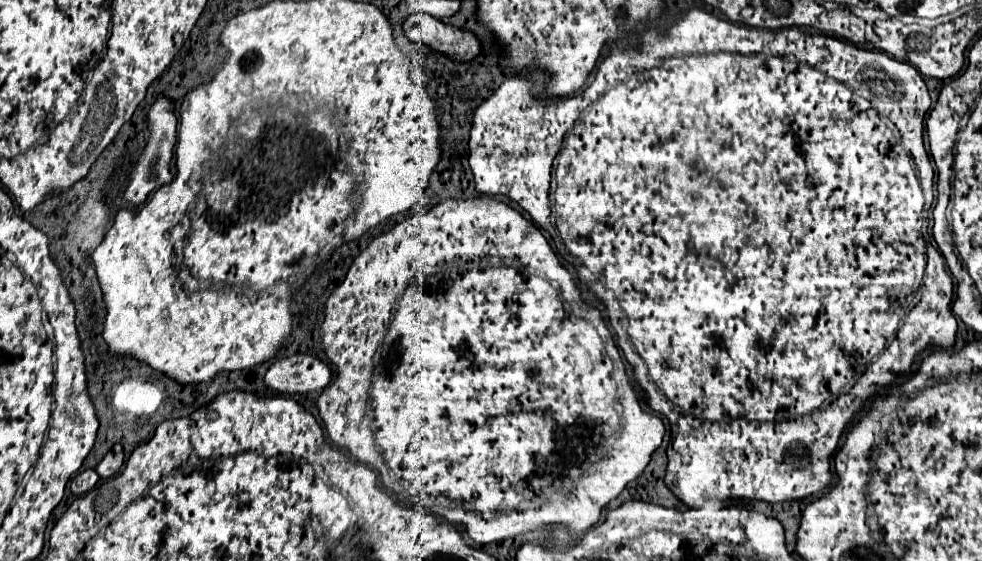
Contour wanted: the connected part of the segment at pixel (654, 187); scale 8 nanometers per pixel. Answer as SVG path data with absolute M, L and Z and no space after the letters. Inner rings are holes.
M693 8L687 14L683 14L681 20L677 20L669 28L667 34L661 36L655 30L649 30L643 38L641 50L633 48L625 52L619 50L611 52L609 58L601 62L593 84L587 86L579 96L545 102L531 94L531 84L527 80L509 78L499 86L499 90L491 98L487 98L475 110L469 138L469 166L473 170L475 188L485 194L503 194L519 202L519 206L527 210L531 218L553 236L555 244L559 230L567 250L579 256L581 262L607 288L615 292L617 298L613 298L613 292L605 290L605 286L601 286L599 282L591 284L591 290L607 306L619 348L623 350L625 358L635 366L635 376L639 384L647 390L649 406L665 414L667 420L671 422L670 431L673 432L673 440L667 447L669 464L665 484L673 490L673 494L679 500L689 504L689 507L695 500L698 501L699 496L721 502L763 500L775 504L801 500L815 492L825 490L833 482L831 456L837 450L839 438L845 432L845 428L853 422L855 414L863 410L865 402L869 398L875 398L875 394L881 394L885 388L893 386L893 380L897 382L899 378L907 376L911 372L915 358L921 352L955 346L957 320L951 312L953 280L945 268L941 252L933 246L929 234L929 208L934 201L932 187L935 175L931 159L923 146L923 118L929 106L931 98L917 68L913 68L909 62L899 62L885 52L863 50L849 42L825 34L811 34L799 28L785 28L775 32L737 26L727 20L715 18L699 8ZM589 92L605 92L601 94L601 98L597 98L599 100L597 104L591 104L591 110L589 110ZM553 160L557 178L557 188L553 192L555 198L553 212L557 228L551 224L551 200L549 200ZM633 194L641 196L639 198L641 206L635 206ZM683 270L687 272L689 280L683 278ZM621 308L629 320L627 328L629 336L625 334L625 318L621 318ZM629 338L635 344L635 350L647 362L647 366L643 360L639 360L639 354L633 350ZM865 370L877 370L877 378L873 378L873 374L869 372L863 374ZM859 380L867 382L867 386L873 390L851 392L855 386L859 386Z

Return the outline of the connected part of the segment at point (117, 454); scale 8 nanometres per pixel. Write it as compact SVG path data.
M115 444L115 446L103 456L103 460L97 464L97 474L99 474L101 478L111 478L111 476L115 476L117 470L121 468L121 464L123 464L123 458L125 458L123 446L121 446L121 444Z

